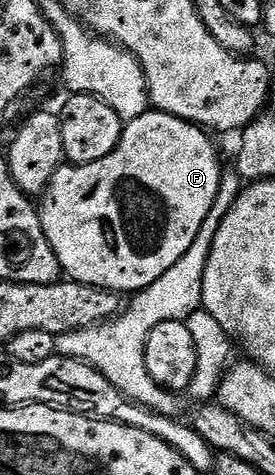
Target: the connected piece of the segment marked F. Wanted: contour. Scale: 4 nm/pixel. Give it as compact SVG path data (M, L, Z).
M146 110L139 118L128 121L122 127L119 142L115 146L115 150L111 150L111 154L107 154L107 158L99 158L99 162L90 164L62 163L55 170L54 176L39 200L43 234L47 234L47 242L51 242L51 250L55 250L55 254L59 258L62 273L70 281L118 294L139 293L147 286L151 286L151 282L155 282L155 278L163 278L163 274L167 274L167 270L171 270L171 266L175 266L175 262L179 262L179 258L183 258L183 254L187 254L191 242L195 242L195 238L199 238L199 230L203 226L203 222L207 222L207 214L211 214L211 206L215 206L215 198L221 189L223 163L221 164L220 158L217 157L217 148L209 141L209 136L210 133L206 129L192 124L189 120L172 116L170 112Z

